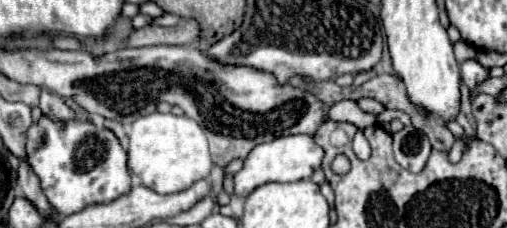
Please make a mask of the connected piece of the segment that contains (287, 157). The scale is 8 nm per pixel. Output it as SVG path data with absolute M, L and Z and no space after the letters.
M297 134L297 136L281 136L277 140L259 144L249 152L249 156L243 162L243 168L233 176L235 188L233 196L245 198L249 196L257 186L267 184L267 182L297 182L297 180L307 180L311 178L313 170L321 166L323 150L313 142L313 136L307 134Z

